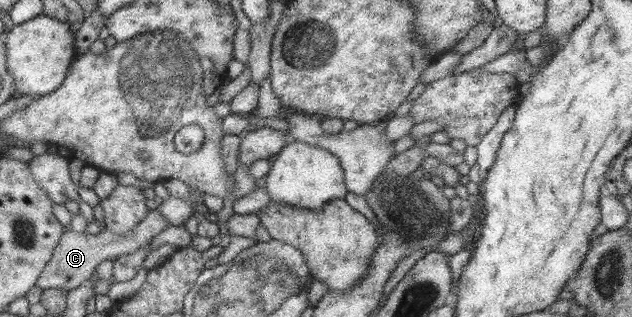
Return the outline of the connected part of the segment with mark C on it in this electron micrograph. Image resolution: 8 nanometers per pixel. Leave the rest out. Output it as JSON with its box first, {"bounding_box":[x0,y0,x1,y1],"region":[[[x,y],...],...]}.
{"bounding_box":[37,210,169,290],"region":[[[153,210],[147,212],[147,217],[138,224],[137,228],[133,230],[132,234],[127,236],[119,236],[115,232],[111,232],[107,229],[100,234],[91,235],[87,233],[77,233],[73,231],[65,232],[55,252],[49,260],[49,263],[45,266],[41,277],[39,278],[37,286],[39,288],[60,288],[73,290],[84,284],[95,273],[95,269],[105,260],[115,260],[118,256],[131,254],[141,247],[151,243],[151,240],[160,234],[165,228],[169,226],[167,219],[159,213],[159,210]]]}

